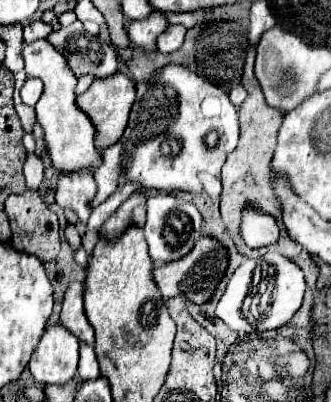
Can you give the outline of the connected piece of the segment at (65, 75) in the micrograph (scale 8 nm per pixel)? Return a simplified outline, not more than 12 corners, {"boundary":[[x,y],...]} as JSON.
{"boundary":[[46,39],[22,47],[44,83],[36,103],[52,167],[96,171],[96,127],[76,105],[76,75]]}

